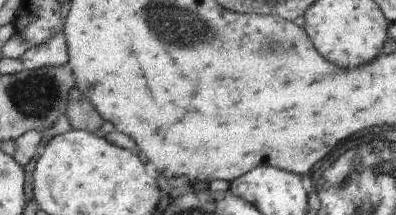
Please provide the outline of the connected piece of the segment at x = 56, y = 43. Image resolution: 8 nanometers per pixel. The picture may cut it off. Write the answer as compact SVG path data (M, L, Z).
M59 32L50 37L48 42L27 48L20 59L24 70L64 66L68 63L68 47L64 34Z

